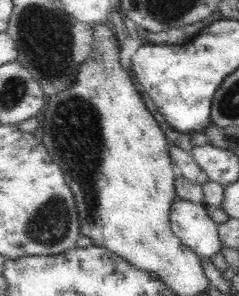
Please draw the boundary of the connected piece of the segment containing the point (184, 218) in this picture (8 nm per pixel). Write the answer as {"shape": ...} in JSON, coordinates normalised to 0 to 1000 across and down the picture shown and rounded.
{"shape":[[[732,672],[711,699],[720,699],[720,709],[711,709],[711,764],[736,797],[762,811],[762,824],[808,845],[841,875],[887,872],[921,851],[929,814],[908,780],[912,757],[879,740],[854,693],[812,689],[795,676]]]}

